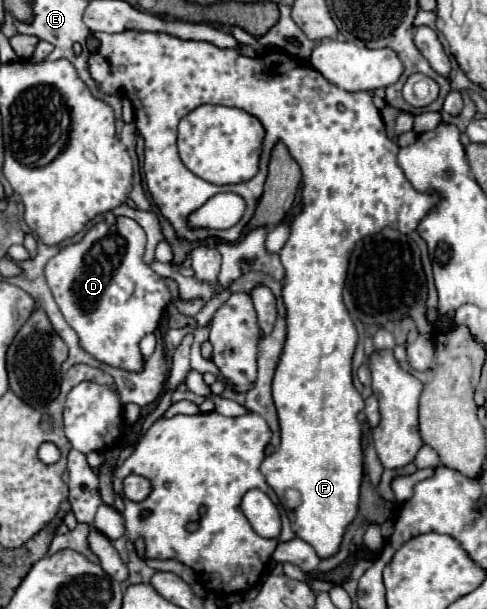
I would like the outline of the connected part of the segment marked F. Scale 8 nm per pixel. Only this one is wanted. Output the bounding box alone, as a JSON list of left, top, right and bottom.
[89,32,441,558]

